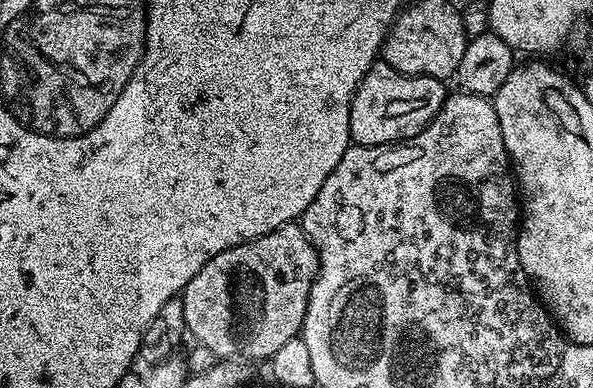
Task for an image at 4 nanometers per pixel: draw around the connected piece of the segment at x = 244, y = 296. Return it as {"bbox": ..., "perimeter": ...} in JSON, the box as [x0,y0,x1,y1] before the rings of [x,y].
{"bbox":[180,223,318,362],"perimeter":[[[298,223],[282,225],[268,235],[260,235],[260,239],[245,241],[236,247],[228,247],[228,251],[220,251],[220,255],[210,257],[208,263],[204,263],[204,267],[200,267],[200,271],[196,271],[194,278],[186,284],[186,288],[180,294],[184,303],[184,323],[186,324],[187,334],[191,338],[194,336],[208,352],[215,353],[213,355],[215,358],[245,359],[247,362],[263,360],[262,362],[265,362],[267,359],[274,357],[276,351],[280,351],[280,347],[284,347],[284,343],[288,343],[288,339],[301,334],[304,315],[308,311],[308,295],[312,291],[312,283],[317,274],[318,253],[315,251],[313,243],[306,237],[306,232],[302,230],[301,224]]]}

